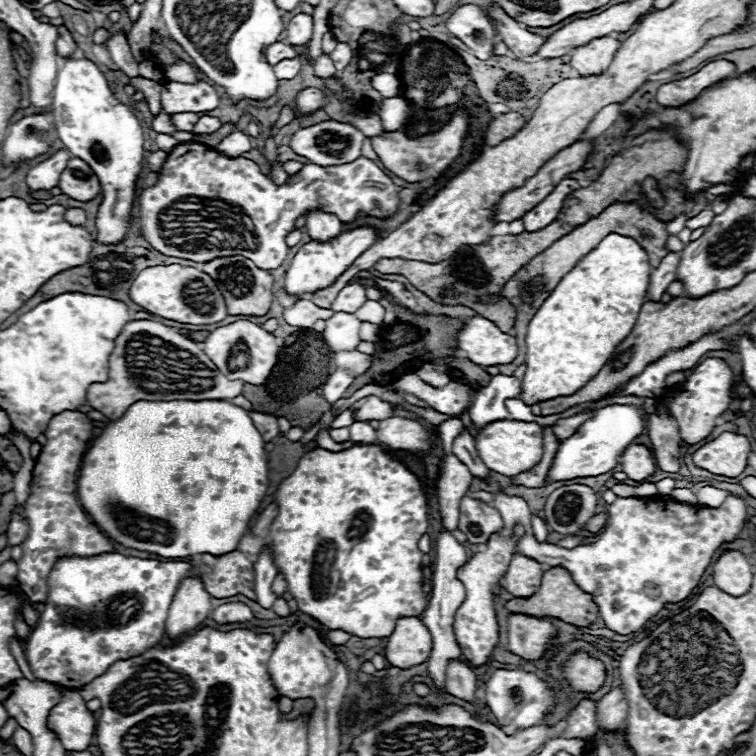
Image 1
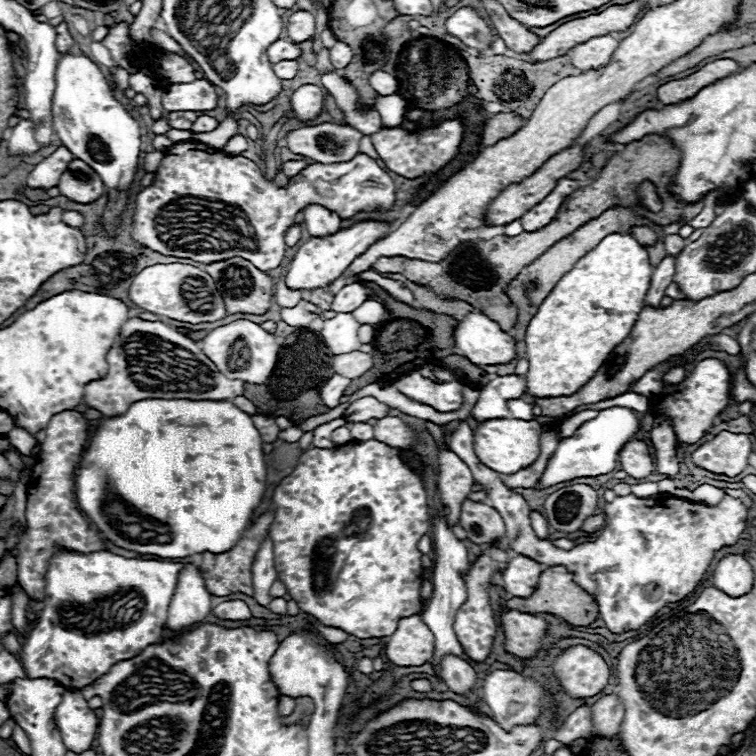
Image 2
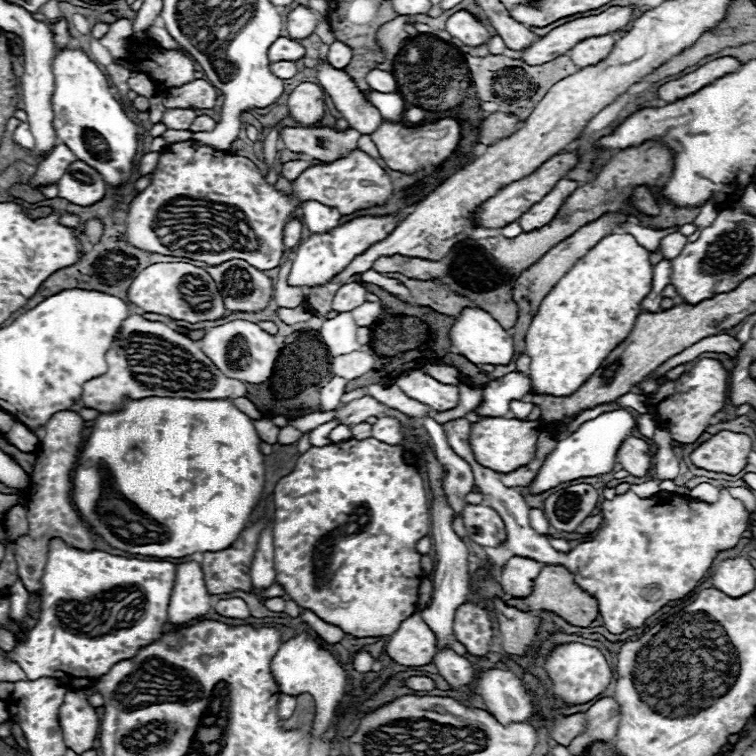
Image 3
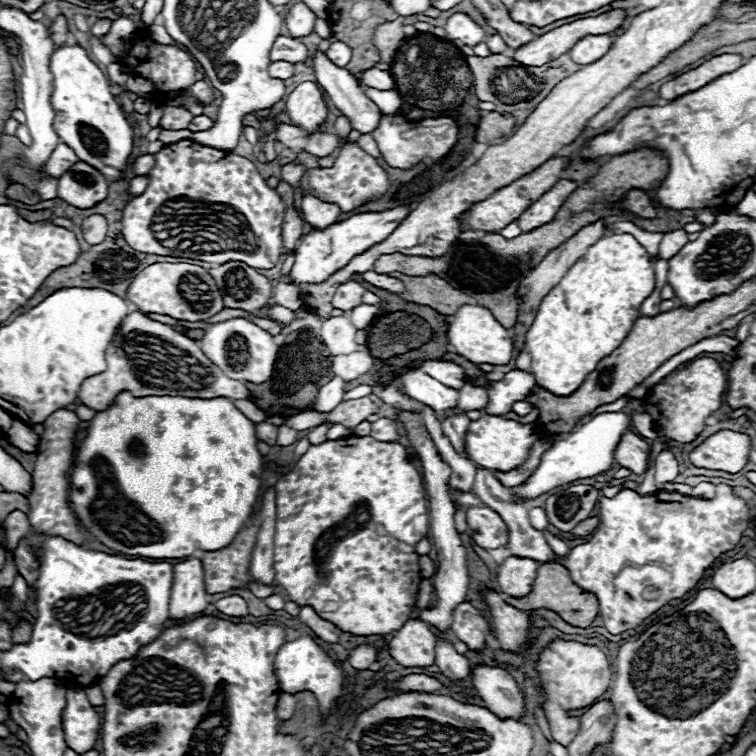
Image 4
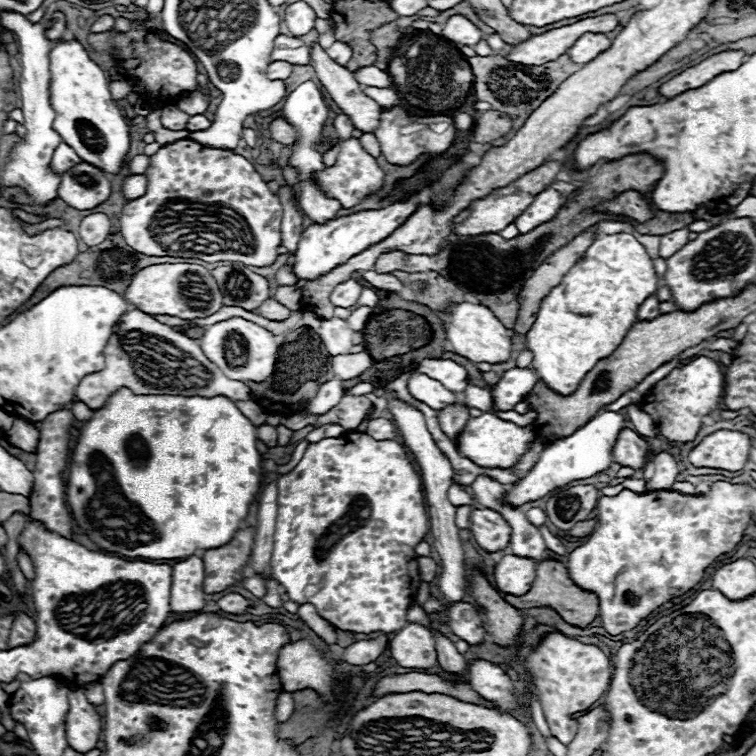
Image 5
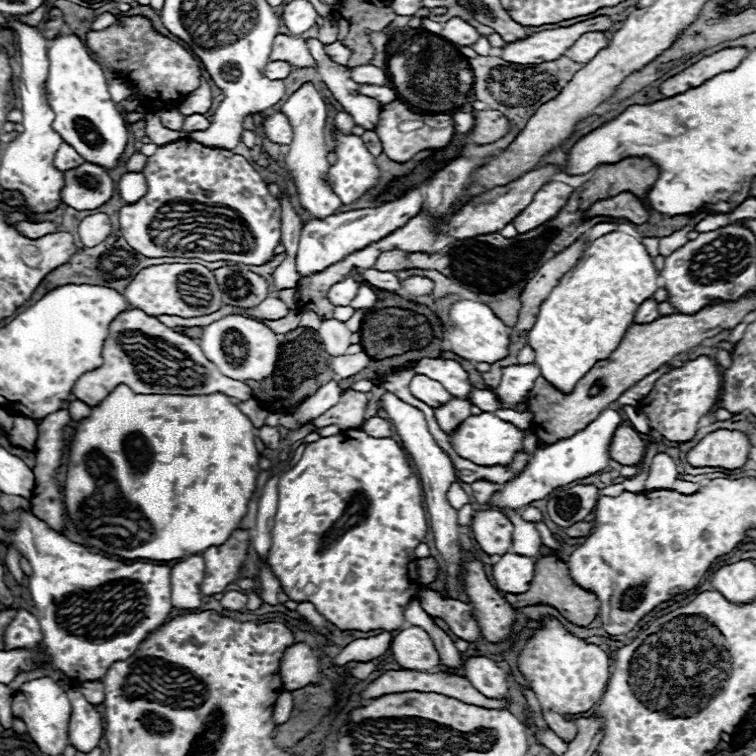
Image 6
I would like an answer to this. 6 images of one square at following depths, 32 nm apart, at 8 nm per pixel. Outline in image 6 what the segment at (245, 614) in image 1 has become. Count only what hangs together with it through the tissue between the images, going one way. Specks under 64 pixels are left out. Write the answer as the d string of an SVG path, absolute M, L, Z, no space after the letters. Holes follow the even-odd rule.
M226 592L220 600L220 606L230 612L242 612L246 608L246 602L248 602L248 596L240 592Z

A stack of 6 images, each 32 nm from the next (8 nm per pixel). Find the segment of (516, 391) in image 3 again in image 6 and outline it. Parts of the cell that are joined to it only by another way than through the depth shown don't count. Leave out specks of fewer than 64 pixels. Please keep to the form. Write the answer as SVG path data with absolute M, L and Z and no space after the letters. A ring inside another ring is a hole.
M514 364L506 368L498 388L494 390L494 394L498 396L500 408L512 408L514 404L522 402L538 376L540 376L540 370L534 364L526 364L526 366Z

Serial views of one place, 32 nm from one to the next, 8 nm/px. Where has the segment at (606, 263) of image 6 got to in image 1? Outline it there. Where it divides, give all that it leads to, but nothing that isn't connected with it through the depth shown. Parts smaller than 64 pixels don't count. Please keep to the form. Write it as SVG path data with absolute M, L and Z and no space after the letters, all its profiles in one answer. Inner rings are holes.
M610 234L586 254L538 308L526 334L526 372L520 400L528 406L570 396L592 380L610 352L630 334L650 284L646 250L628 236Z

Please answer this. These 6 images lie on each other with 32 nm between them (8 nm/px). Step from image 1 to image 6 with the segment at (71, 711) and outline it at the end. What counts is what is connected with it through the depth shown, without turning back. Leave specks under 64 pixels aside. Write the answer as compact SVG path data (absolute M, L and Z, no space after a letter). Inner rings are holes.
M70 690L68 696L72 704L72 714L68 724L68 742L80 752L90 752L92 748L98 746L102 738L102 732L104 732L102 716L78 690Z

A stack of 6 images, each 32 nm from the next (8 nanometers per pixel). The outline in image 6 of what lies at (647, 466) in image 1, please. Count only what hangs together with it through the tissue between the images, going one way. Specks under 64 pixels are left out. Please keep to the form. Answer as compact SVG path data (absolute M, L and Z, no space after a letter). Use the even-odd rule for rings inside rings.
M622 424L616 430L614 440L610 444L612 460L616 460L622 466L640 466L644 462L644 454L646 454L646 442L634 428Z

